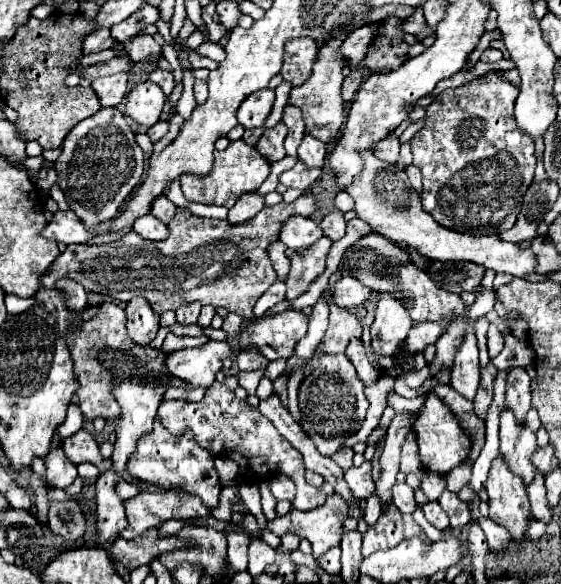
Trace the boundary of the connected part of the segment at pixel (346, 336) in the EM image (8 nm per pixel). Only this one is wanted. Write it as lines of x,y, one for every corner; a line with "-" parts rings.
325,293
325,299
329,303
331,315
329,315
329,327
325,331
323,341
317,345
317,351
319,353
343,353
349,339
361,337
361,323
357,321
353,313
337,307
329,293

